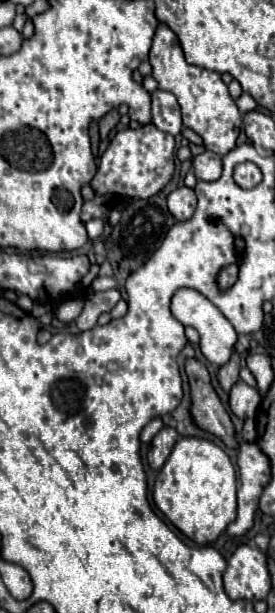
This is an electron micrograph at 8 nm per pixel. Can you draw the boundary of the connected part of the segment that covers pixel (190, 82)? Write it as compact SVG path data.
M159 23L155 31L153 45L149 51L149 63L153 67L151 75L157 79L159 89L169 91L177 97L183 113L183 125L203 137L205 149L217 153L219 157L227 155L235 147L241 129L241 113L233 97L229 95L227 85L221 81L221 75L213 73L213 81L211 81L211 73L207 69L189 65L183 57L183 49L177 35L165 23Z

